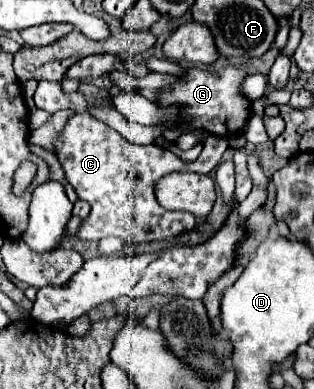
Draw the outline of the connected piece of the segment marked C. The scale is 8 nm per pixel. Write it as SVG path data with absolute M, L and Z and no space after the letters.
M40 81L32 99L36 107L42 107L48 113L56 113L60 109L76 111L76 115L68 119L66 127L58 135L56 157L64 169L66 181L74 187L78 197L88 201L92 207L90 215L78 227L76 233L78 239L100 241L102 237L118 237L126 245L150 243L182 235L196 227L196 217L192 213L166 211L164 207L160 207L160 203L156 203L154 197L154 185L162 175L168 175L172 171L196 171L196 173L202 173L202 169L214 171L224 151L230 147L226 139L216 139L214 135L208 135L200 157L194 163L184 163L176 159L176 155L154 143L146 147L128 143L118 131L90 117L86 99L80 93L68 95L62 91L60 83Z

